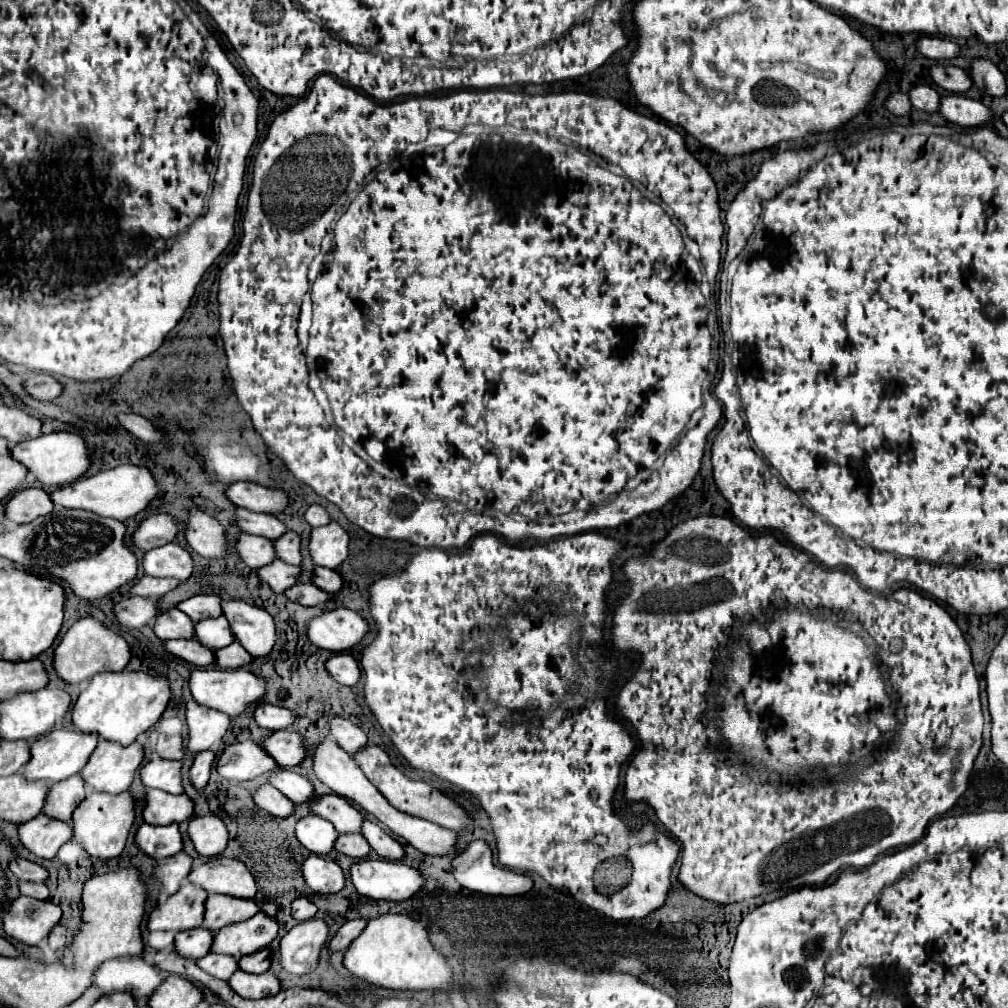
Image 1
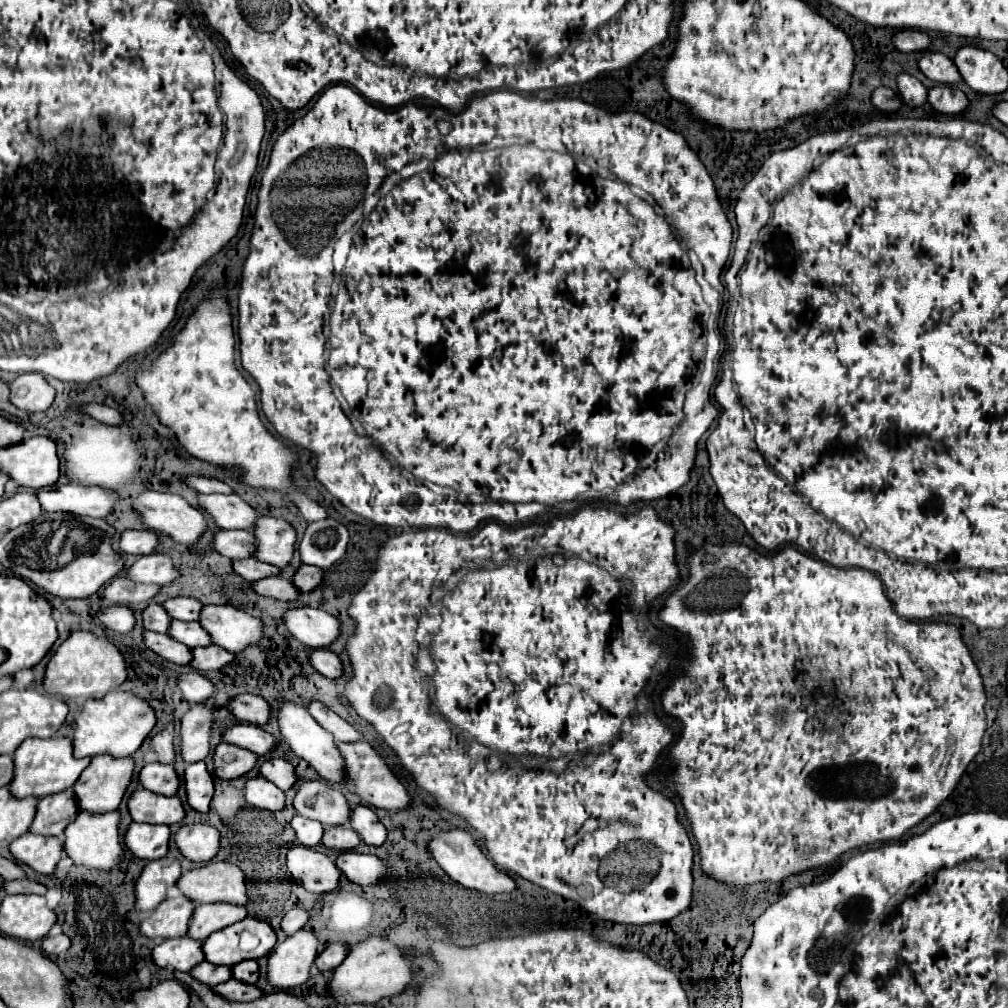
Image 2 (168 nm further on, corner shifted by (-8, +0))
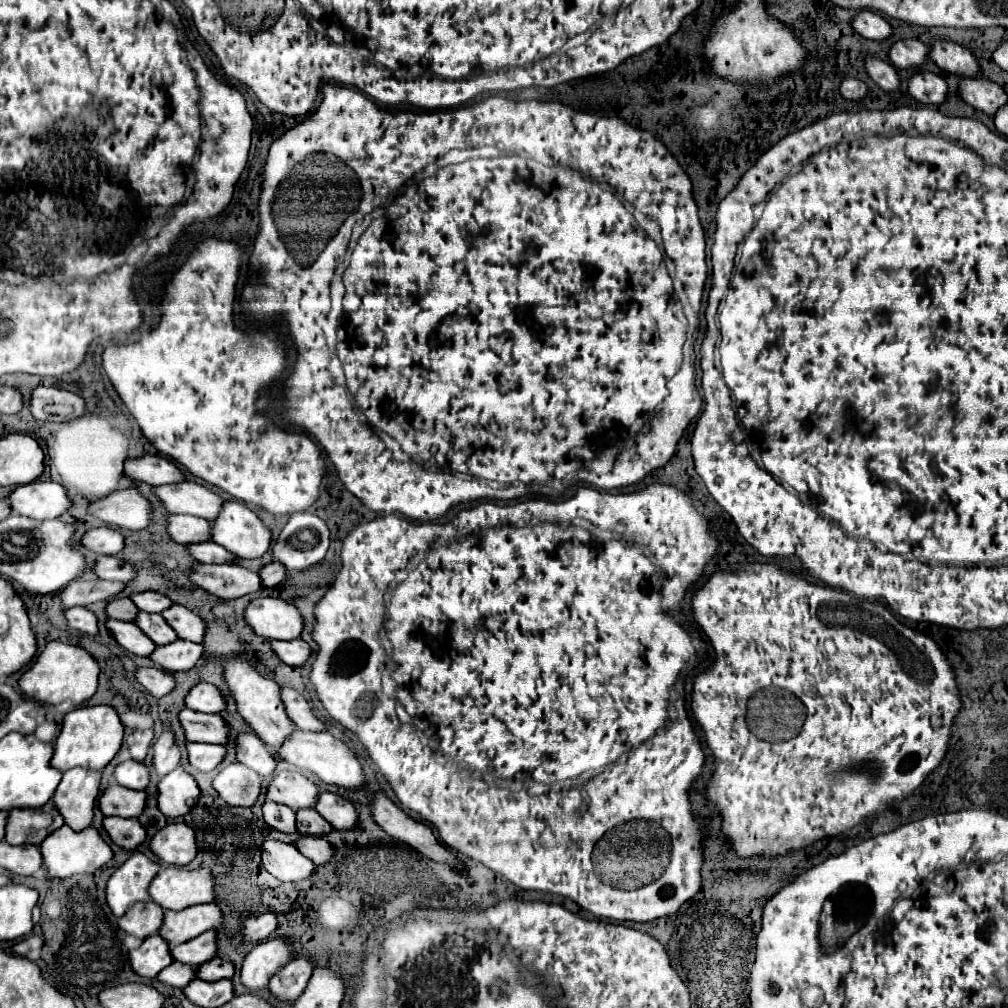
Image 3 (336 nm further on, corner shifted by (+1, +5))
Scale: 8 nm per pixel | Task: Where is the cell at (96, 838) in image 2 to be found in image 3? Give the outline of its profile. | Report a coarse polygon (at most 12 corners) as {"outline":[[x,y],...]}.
{"outline":[[95,827],[55,829],[41,843],[53,879],[113,859]]}

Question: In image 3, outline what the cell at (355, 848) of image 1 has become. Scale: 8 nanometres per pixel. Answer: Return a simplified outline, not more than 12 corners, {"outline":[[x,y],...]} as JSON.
{"outline":[[297,811],[301,835],[323,837],[333,831],[317,811]]}

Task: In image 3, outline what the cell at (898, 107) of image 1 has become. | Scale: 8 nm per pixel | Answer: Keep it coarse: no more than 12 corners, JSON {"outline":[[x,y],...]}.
{"outline":[[845,79],[841,95],[849,101],[861,101],[871,93],[867,83]]}

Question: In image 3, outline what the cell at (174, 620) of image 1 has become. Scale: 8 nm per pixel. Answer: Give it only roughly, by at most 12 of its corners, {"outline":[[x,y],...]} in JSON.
{"outline":[[113,599],[107,605],[111,619],[135,621],[137,605],[131,599]]}

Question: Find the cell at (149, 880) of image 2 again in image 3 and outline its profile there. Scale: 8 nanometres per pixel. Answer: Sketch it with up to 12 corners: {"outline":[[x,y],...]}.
{"outline":[[133,853],[107,883],[113,915],[149,899],[159,863]]}

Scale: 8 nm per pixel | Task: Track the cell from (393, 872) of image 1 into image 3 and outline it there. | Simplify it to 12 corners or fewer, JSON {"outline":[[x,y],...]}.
{"outline":[[301,837],[295,843],[315,865],[329,863],[335,847],[323,837]]}

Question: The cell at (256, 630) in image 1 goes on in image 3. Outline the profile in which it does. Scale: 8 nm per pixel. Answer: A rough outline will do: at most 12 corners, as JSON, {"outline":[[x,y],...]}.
{"outline":[[183,605],[163,611],[179,639],[203,643],[207,625]]}

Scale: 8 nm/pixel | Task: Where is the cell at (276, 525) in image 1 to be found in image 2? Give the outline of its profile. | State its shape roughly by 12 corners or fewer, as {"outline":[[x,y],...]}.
{"outline":[[198,494],[222,530],[250,530],[256,510],[236,494]]}

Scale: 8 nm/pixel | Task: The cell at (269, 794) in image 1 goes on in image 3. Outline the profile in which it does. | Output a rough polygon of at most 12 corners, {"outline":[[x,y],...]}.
{"outline":[[235,763],[213,787],[225,803],[253,807],[261,775]]}

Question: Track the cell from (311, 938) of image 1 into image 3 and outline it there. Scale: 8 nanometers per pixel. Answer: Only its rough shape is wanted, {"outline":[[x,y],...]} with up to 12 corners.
{"outline":[[289,939],[259,943],[245,957],[241,981],[251,991],[293,959]]}

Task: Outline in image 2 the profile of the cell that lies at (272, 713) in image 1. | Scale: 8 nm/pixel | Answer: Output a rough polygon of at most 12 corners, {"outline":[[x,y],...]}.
{"outline":[[238,694],[226,702],[234,718],[266,724],[268,702],[254,694]]}

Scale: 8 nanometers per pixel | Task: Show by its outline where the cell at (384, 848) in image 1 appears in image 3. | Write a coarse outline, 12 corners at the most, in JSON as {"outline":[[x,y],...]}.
{"outline":[[321,793],[315,807],[335,829],[357,829],[353,803]]}

